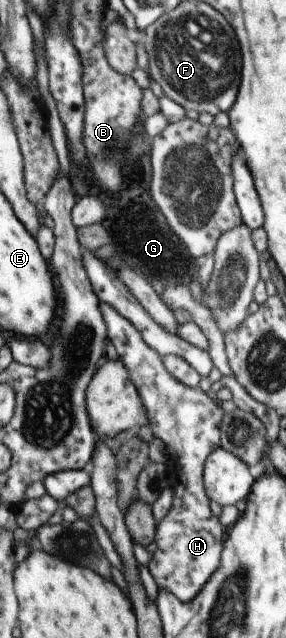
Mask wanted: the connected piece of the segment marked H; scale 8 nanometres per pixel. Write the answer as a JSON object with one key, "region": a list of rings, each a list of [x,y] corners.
{"region":[[[100,302],[100,309],[106,324],[107,337],[115,346],[118,358],[128,370],[130,379],[136,386],[139,398],[144,404],[148,425],[154,436],[166,444],[167,457],[171,456],[175,466],[179,466],[175,472],[176,487],[171,488],[173,491],[172,505],[165,518],[161,522],[157,522],[155,541],[158,549],[153,553],[147,568],[149,568],[159,589],[174,594],[182,603],[188,603],[197,596],[197,593],[220,565],[220,556],[227,530],[213,515],[209,507],[210,498],[207,496],[203,480],[206,458],[221,447],[220,426],[225,413],[221,407],[214,404],[214,400],[201,387],[193,388],[177,380],[165,368],[160,354],[143,340],[141,333],[131,322],[119,315],[107,303]]]}

